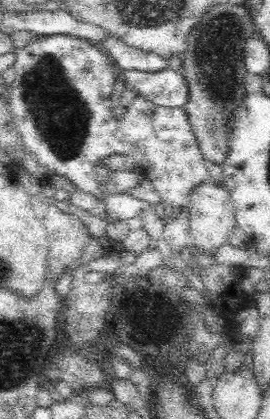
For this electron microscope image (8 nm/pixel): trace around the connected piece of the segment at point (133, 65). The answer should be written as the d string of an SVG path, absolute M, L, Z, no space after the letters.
M105 35L95 45L113 61L118 70L155 73L168 68L168 58L129 47L117 36Z

